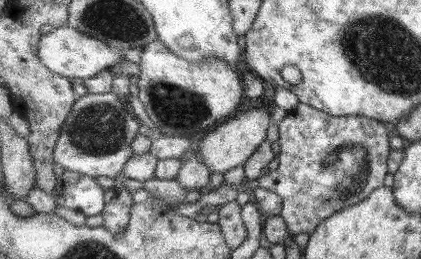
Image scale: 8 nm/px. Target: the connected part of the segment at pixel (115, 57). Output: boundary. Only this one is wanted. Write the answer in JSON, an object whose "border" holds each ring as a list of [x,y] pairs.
{"border":[[[67,24],[55,27],[41,38],[39,57],[52,72],[66,78],[79,78],[82,82],[125,60],[122,52],[115,52],[103,40],[92,38]]]}

